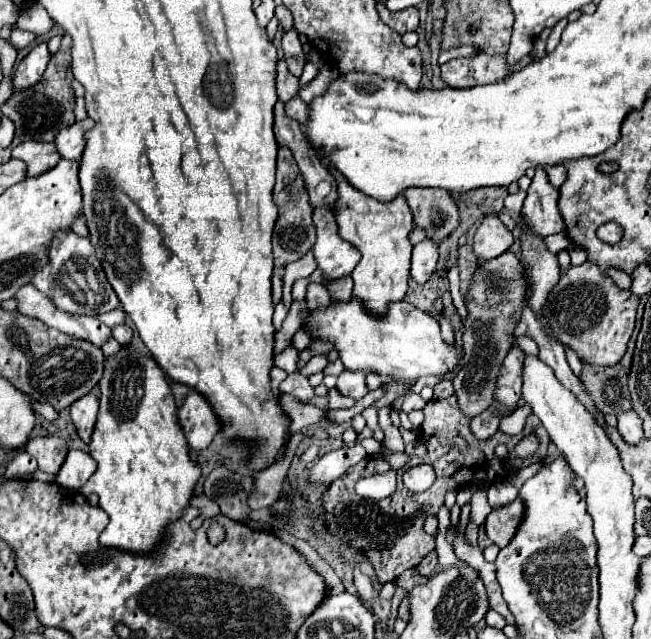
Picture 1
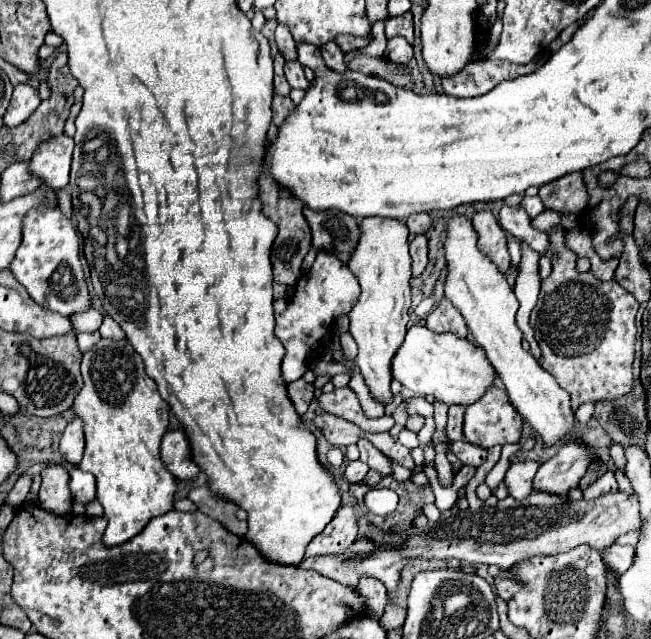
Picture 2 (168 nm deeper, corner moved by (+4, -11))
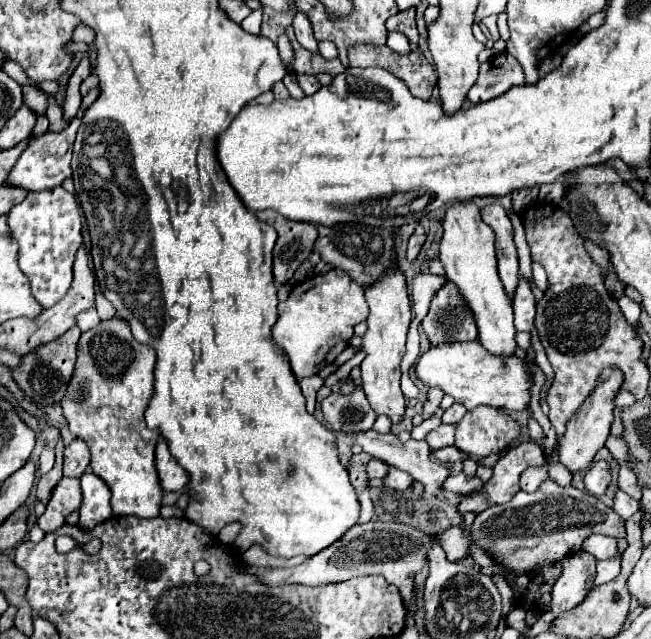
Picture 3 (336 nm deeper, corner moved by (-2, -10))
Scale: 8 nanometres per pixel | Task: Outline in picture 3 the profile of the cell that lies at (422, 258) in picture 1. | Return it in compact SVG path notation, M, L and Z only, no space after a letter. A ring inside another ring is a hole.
M414 233L414 235L410 237L410 241L408 241L408 253L406 253L406 257L408 257L410 263L420 255L420 249L422 249L424 241L426 241L426 235L424 235L424 233L422 233L422 235L416 235L416 233Z

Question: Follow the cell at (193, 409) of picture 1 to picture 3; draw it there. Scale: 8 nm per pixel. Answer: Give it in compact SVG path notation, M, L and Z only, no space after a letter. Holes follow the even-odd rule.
M160 439L156 447L156 469L164 491L182 491L188 485L188 473L176 463L176 459L172 459L164 439Z

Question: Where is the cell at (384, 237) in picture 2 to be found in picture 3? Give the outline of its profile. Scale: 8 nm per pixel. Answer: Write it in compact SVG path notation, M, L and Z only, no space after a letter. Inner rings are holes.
M392 263L392 271L380 279L380 283L372 283L368 291L364 291L370 315L366 319L368 329L362 337L362 349L366 351L366 357L362 361L362 389L372 405L372 409L378 415L388 415L392 423L400 423L404 409L406 409L406 399L400 391L400 361L404 355L404 345L406 345L406 335L408 327L412 321L412 307L408 299L408 289L406 289L406 275L400 269L398 263Z

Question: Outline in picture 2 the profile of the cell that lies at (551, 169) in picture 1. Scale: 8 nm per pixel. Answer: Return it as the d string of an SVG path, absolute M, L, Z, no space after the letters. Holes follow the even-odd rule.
M582 172L566 174L546 186L540 188L538 194L546 208L550 210L562 210L572 214L584 214L588 206L588 192L582 178Z

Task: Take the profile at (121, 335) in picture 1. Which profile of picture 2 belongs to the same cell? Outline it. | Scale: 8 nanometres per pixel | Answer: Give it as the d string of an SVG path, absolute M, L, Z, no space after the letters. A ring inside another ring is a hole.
M106 314L104 320L102 320L102 328L98 330L102 336L110 338L110 340L122 340L124 338L124 330Z

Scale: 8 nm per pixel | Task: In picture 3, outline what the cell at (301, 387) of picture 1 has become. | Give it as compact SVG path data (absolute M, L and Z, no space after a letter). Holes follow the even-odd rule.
M314 375L314 377L308 377L308 379L300 379L298 383L300 383L300 389L302 389L304 397L306 397L306 409L310 413L314 413L314 407L316 407L316 391L324 385L324 381L318 375Z

